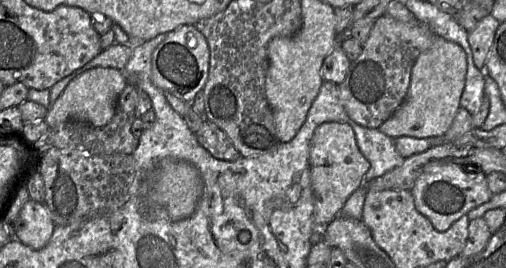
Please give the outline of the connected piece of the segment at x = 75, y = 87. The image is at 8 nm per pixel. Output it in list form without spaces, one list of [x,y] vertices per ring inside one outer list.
[[[104,67],[89,69],[69,82],[62,94],[48,108],[44,120],[50,128],[72,120],[103,127],[113,118],[118,98],[126,85],[125,73],[121,70]]]

